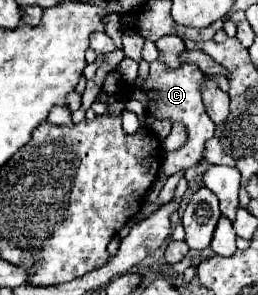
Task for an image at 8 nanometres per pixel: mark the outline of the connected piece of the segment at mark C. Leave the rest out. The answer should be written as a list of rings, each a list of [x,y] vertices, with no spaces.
[[[156,59],[150,63],[150,77],[148,79],[138,75],[134,79],[134,83],[124,85],[124,89],[122,89],[128,99],[136,99],[142,103],[144,113],[148,117],[152,117],[156,121],[168,119],[170,123],[182,123],[186,127],[188,141],[180,149],[176,149],[164,157],[164,171],[168,175],[174,175],[178,171],[186,171],[192,165],[200,163],[204,159],[206,141],[214,137],[214,123],[210,121],[210,117],[204,109],[204,103],[202,103],[202,79],[204,79],[204,73],[196,65],[182,63],[182,67],[170,69],[170,67],[166,67],[166,63]]]

